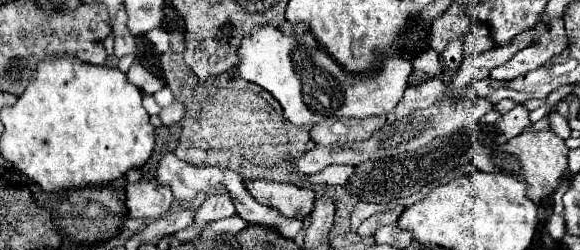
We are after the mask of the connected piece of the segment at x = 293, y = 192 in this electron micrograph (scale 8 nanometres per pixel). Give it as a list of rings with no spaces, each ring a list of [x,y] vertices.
[[[245,181],[245,189],[267,207],[277,209],[283,217],[303,219],[313,211],[315,193],[311,189],[303,189],[297,185],[285,185],[275,181]]]

